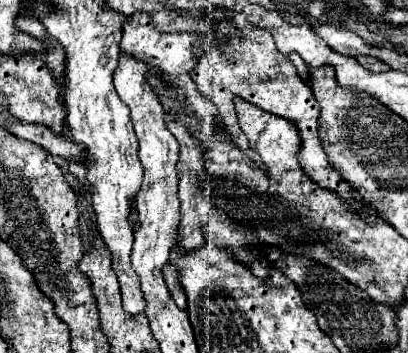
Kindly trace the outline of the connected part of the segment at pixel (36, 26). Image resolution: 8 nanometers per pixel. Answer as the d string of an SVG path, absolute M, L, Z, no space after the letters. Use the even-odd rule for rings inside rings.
M20 16L18 22L16 22L16 26L18 26L22 32L26 32L26 34L38 38L38 40L46 40L46 38L48 38L42 22L36 20L34 16Z

